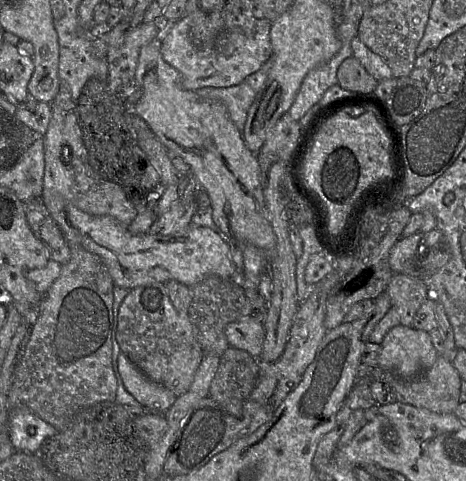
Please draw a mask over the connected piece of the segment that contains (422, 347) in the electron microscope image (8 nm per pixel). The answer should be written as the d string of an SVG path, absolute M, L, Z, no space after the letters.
M403 325L392 328L380 346L378 366L402 378L419 375L439 357L429 333Z

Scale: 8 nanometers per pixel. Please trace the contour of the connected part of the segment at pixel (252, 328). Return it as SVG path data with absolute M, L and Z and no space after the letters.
M248 315L227 324L224 332L230 347L244 350L254 358L260 357L265 339L263 323Z

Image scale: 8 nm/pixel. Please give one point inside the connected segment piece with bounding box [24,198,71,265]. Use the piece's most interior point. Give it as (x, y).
(40, 221)

